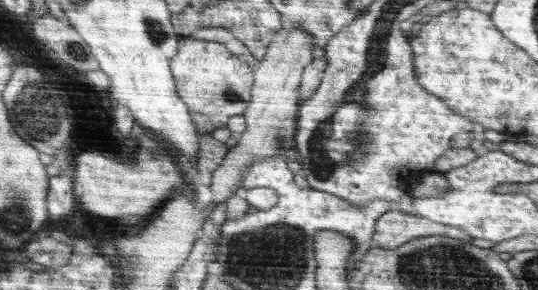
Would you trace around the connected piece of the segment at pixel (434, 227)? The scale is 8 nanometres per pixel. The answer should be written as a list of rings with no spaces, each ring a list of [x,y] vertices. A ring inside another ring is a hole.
[[[398,210],[388,211],[376,221],[375,233],[371,238],[379,248],[394,249],[410,240],[429,235],[445,235],[465,242],[473,240],[473,237],[462,229]]]

